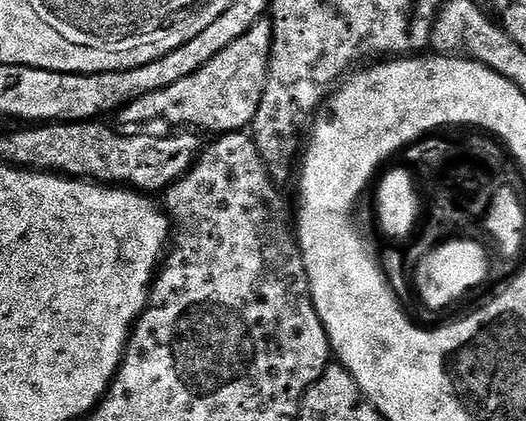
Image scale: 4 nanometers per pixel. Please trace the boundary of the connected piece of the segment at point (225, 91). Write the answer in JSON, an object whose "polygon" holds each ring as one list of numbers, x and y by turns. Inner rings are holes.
{"polygon":[[263,19,257,21,253,27,245,33,240,39,236,39,236,43,232,43,232,47,228,47,224,51,220,51,220,55,216,55,216,59,212,59,208,63,204,63,204,67,200,67,200,71,196,71,192,75,188,75,184,79,180,79,180,83,172,83,172,87,164,87,160,91,152,91,148,95,143,97,137,97,131,105,125,106,121,110,120,116,122,116,123,126,126,127,146,127,149,121,167,121,167,126,170,127,189,127,194,131,203,131,207,129,208,132,214,133,210,135,221,135,223,133,236,133,239,131,246,131,253,126,254,120,256,119,256,111,260,107,262,102,262,96,266,90,266,81,270,78,270,52,272,51,272,43,274,42,274,26,269,20]]}

